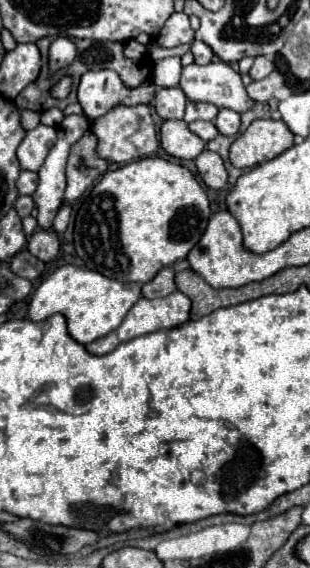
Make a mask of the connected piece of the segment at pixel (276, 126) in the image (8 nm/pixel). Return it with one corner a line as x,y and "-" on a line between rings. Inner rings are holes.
257,119
231,145
229,159
237,169
269,161
293,145
293,133
283,121

